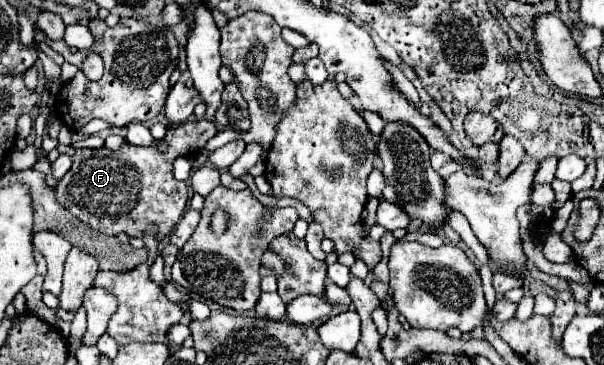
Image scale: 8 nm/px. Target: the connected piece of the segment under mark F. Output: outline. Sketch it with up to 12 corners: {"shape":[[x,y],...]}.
{"shape":[[208,119],[156,147],[76,149],[56,197],[106,235],[158,243],[187,208],[172,177],[216,135]]}

